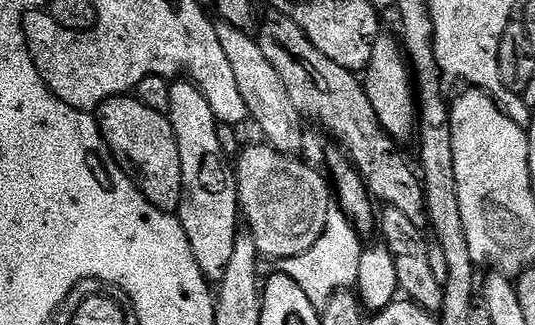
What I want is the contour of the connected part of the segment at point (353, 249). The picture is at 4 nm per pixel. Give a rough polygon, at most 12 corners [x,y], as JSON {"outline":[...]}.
{"outline":[[339,209],[306,253],[279,260],[318,309],[351,288],[365,244]]}

